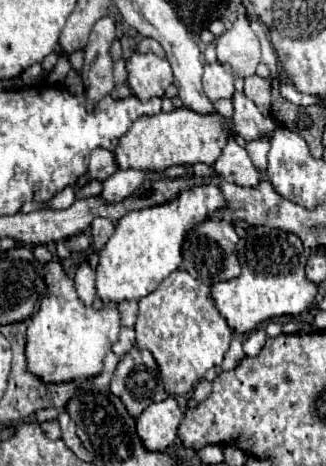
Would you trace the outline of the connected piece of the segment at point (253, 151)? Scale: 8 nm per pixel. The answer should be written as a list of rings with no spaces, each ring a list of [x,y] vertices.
[[[260,138],[260,140],[252,140],[246,144],[246,152],[248,156],[252,158],[252,164],[264,172],[266,170],[266,154],[270,150],[270,142],[266,138]]]

